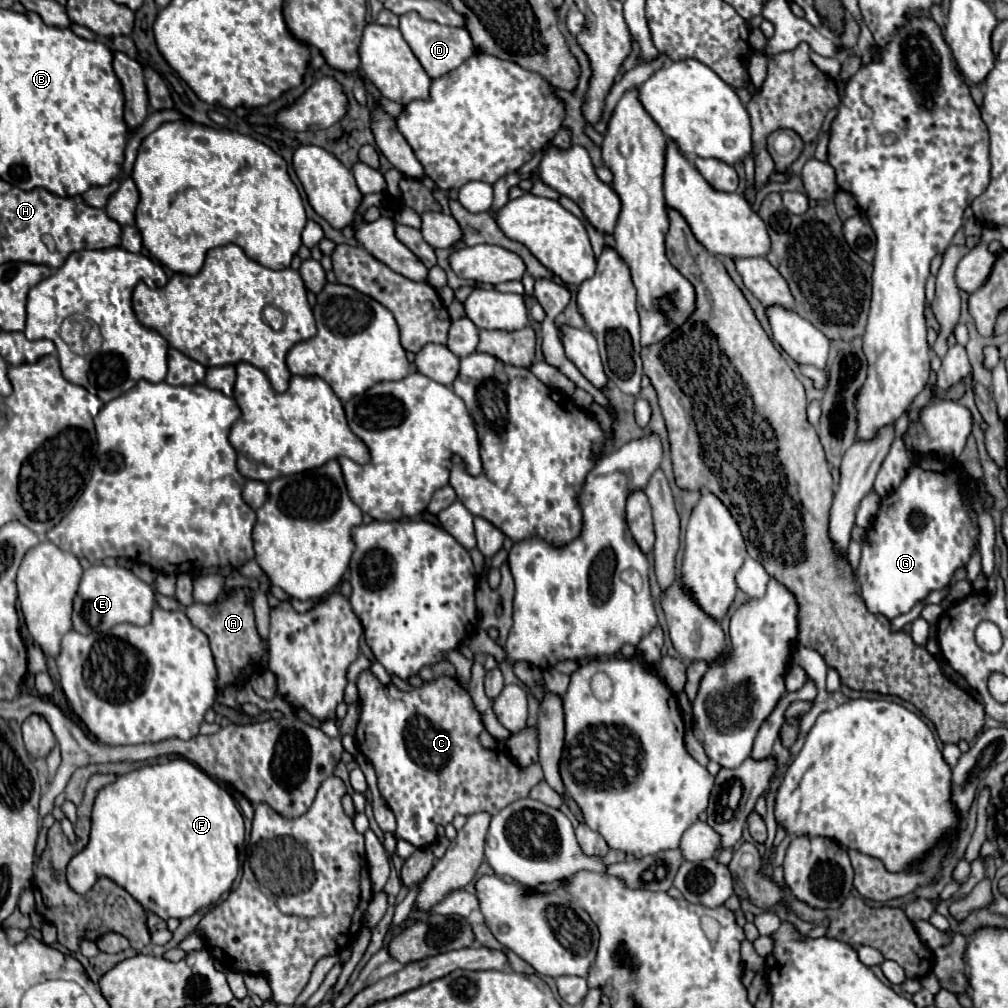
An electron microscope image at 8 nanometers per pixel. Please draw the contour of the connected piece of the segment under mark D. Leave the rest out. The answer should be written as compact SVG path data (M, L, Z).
M418 13L402 15L400 17L400 31L432 79L456 69L460 63L464 63L476 51L472 37L468 35L468 31L464 27L448 27L448 25L440 25L436 21L424 21L418 17Z

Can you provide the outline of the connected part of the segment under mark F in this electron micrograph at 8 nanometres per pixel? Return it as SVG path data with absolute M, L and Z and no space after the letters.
M172 759L164 765L150 765L150 767L140 767L134 769L126 775L120 775L114 783L102 787L96 795L94 801L94 809L92 809L92 829L90 829L90 839L88 845L70 859L68 863L68 883L76 893L88 893L92 889L92 885L100 879L100 877L108 877L112 879L116 885L120 885L122 889L126 889L138 903L142 903L142 907L146 911L156 913L162 919L186 919L190 915L194 915L200 909L206 909L210 905L214 905L224 893L230 891L232 881L236 879L236 875L240 871L240 853L244 847L244 817L240 813L240 809L236 807L236 801L232 799L232 795L226 791L226 787L222 787L216 779L212 779L208 773L204 773L200 767L196 767L194 763L186 761L186 759Z

